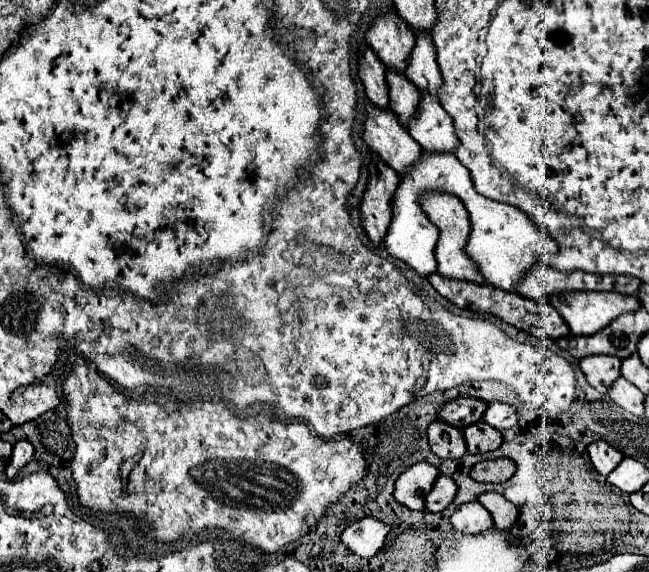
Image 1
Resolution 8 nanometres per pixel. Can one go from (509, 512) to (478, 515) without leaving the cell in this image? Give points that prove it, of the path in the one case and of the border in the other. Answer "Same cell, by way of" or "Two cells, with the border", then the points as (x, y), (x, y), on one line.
Two cells, with the border (477, 500), (492, 515), (494, 527)

